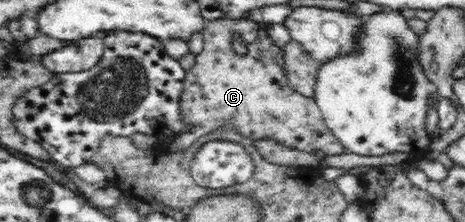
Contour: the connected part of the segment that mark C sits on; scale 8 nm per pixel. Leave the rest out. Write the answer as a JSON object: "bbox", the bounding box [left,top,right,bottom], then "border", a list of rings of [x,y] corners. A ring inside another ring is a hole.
{"bbox":[166,17,335,155],"border":[[[219,17],[206,20],[203,49],[196,55],[195,65],[186,71],[182,108],[191,124],[187,135],[166,143],[171,155],[189,151],[203,136],[213,133],[235,133],[251,140],[275,139],[300,151],[313,152],[335,143],[313,97],[297,93],[283,76],[282,48],[275,46],[267,34],[268,24],[243,17]],[[241,40],[245,53],[238,53],[236,41]]]}

